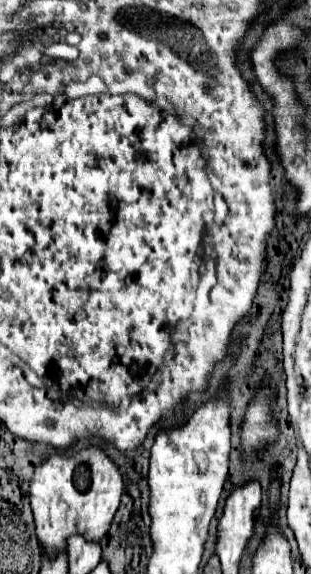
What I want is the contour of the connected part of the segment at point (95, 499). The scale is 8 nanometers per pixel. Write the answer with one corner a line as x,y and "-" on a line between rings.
99,448
79,450
73,456
53,454
31,480
29,496
35,514
35,526
43,554
55,558
67,552
67,540
73,534
85,536
87,542
99,544
113,522
123,494
123,482
117,466

